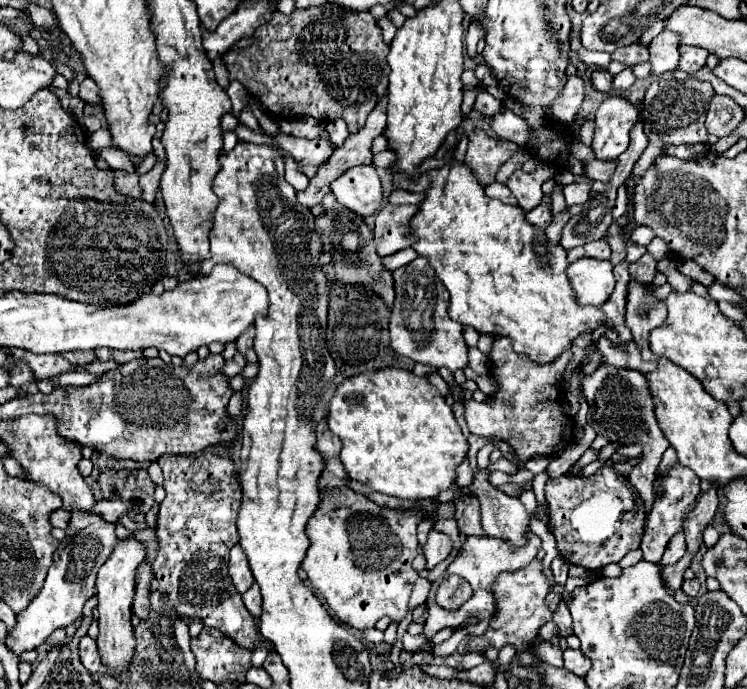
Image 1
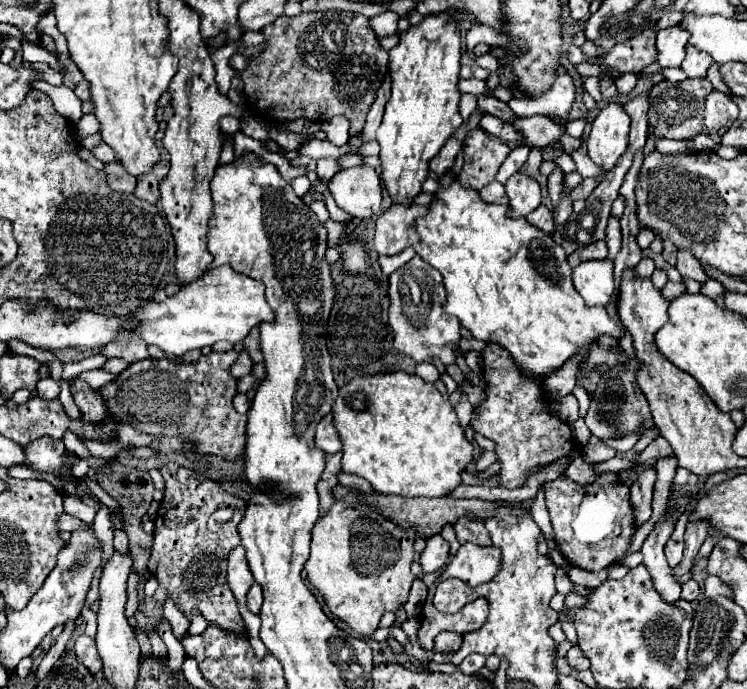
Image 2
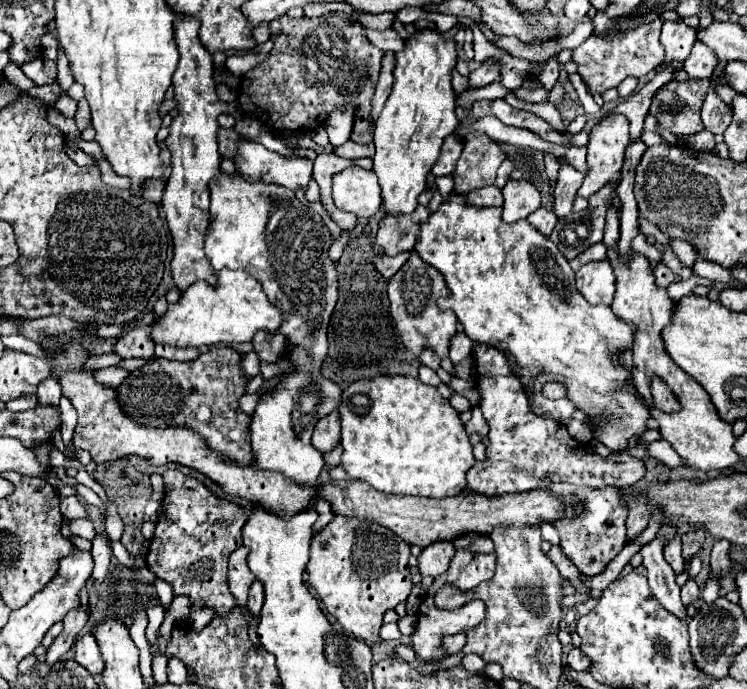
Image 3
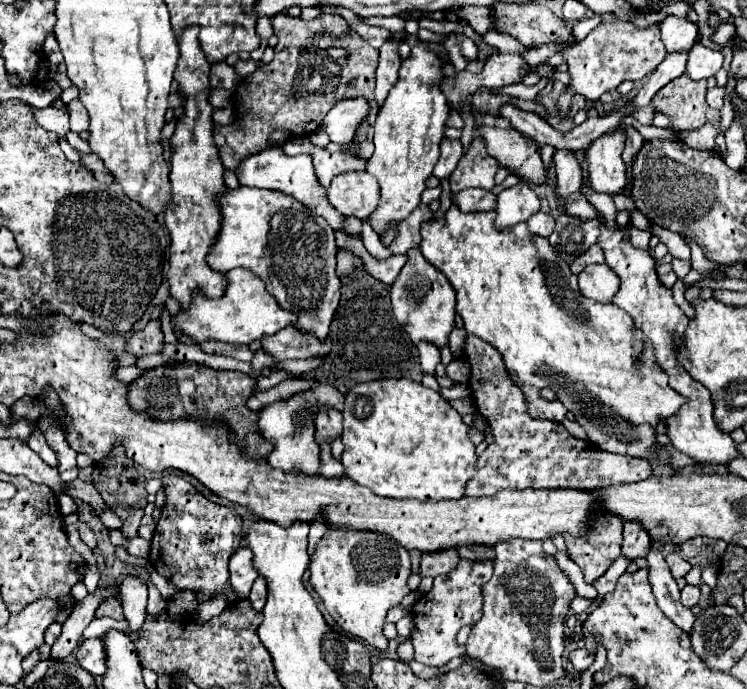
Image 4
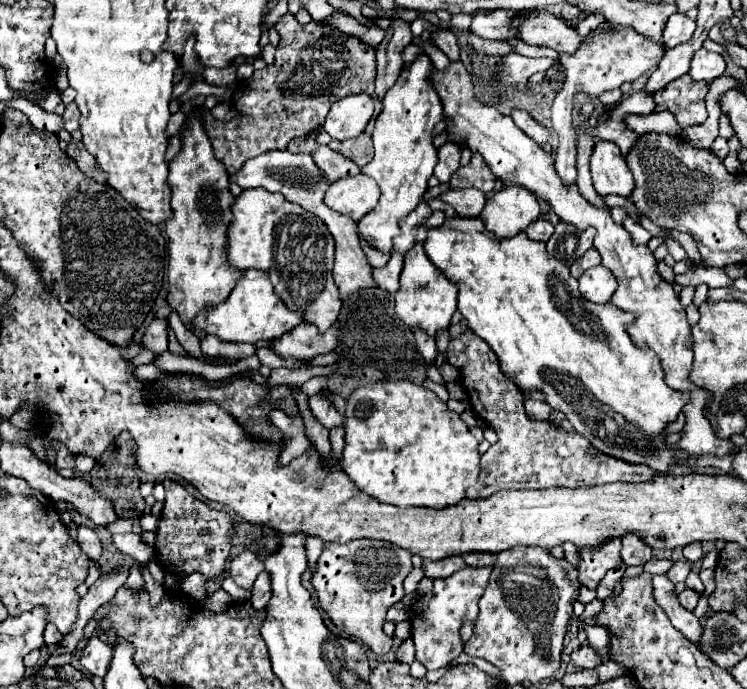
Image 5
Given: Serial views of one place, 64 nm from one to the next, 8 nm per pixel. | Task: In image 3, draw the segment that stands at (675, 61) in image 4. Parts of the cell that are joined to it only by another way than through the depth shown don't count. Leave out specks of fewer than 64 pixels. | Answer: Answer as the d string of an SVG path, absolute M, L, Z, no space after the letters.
M662 64L664 70L660 70L644 88L640 88L638 92L634 92L632 96L628 96L624 102L620 102L614 112L624 114L630 120L630 140L640 140L642 132L644 132L644 120L648 116L648 108L652 102L652 96L658 88L662 88L666 82L672 80L672 72L676 68L680 68L682 64Z

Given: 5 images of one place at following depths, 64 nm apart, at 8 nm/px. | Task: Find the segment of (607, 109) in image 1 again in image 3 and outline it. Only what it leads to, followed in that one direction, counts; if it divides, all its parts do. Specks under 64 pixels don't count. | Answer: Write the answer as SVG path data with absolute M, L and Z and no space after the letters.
M610 112L598 120L598 124L590 132L588 140L588 166L590 172L584 178L584 184L578 188L578 196L588 198L594 192L598 192L606 182L620 182L620 170L624 160L624 150L630 144L628 138L628 118L616 112Z

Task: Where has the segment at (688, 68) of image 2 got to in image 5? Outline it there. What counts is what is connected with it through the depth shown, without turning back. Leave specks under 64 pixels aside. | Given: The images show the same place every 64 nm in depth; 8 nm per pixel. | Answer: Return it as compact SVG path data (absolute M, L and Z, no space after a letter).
M700 48L694 58L692 58L692 64L690 64L690 70L688 74L694 78L694 80L706 80L706 82L712 82L714 78L722 76L726 70L726 60L722 54L716 54L716 52L708 52L704 48Z

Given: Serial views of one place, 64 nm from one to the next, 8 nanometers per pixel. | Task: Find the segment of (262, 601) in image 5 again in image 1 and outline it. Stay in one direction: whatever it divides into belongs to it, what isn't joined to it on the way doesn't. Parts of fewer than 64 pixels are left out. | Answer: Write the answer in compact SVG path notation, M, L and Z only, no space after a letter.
M254 584L250 590L246 590L242 594L244 598L244 606L248 608L248 612L254 616L254 618L260 618L260 612L262 612L262 596L260 596L260 588L258 584Z

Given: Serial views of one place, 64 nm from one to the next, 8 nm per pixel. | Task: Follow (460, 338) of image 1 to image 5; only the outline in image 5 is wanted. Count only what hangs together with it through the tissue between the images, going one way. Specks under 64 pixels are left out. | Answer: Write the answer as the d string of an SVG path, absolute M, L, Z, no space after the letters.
M418 242L404 256L404 270L400 274L400 288L394 292L396 316L406 324L408 330L424 330L430 338L436 338L438 332L450 328L450 320L456 312L456 294L458 288L444 278L444 274L428 260L422 242Z

